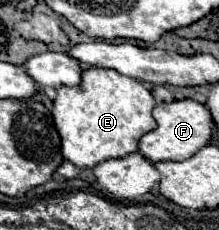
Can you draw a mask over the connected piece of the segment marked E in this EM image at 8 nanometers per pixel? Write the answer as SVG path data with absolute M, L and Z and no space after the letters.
M87 68L83 82L75 88L61 86L53 100L53 120L61 136L61 154L77 168L93 168L109 158L123 158L137 150L143 132L155 130L151 110L153 94L135 78L115 70Z

